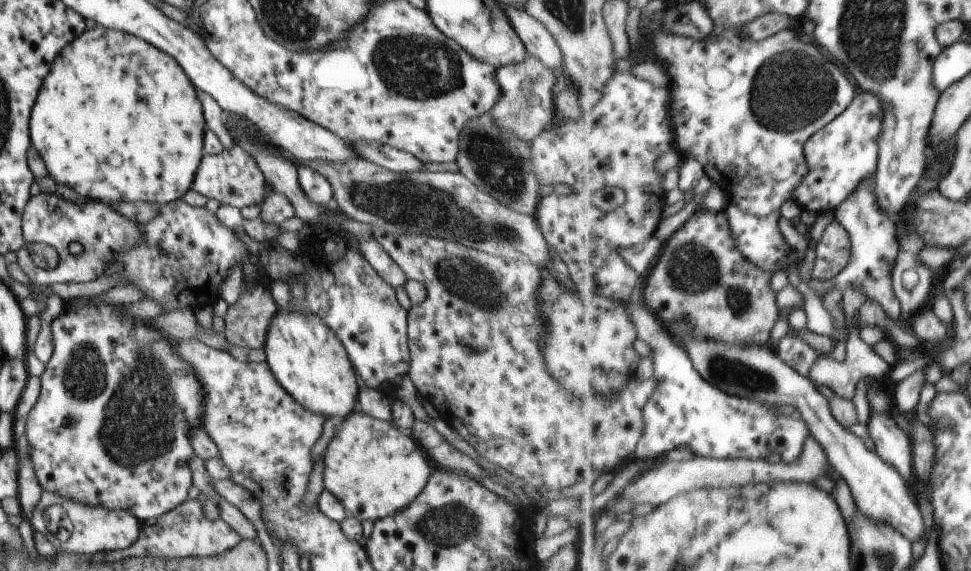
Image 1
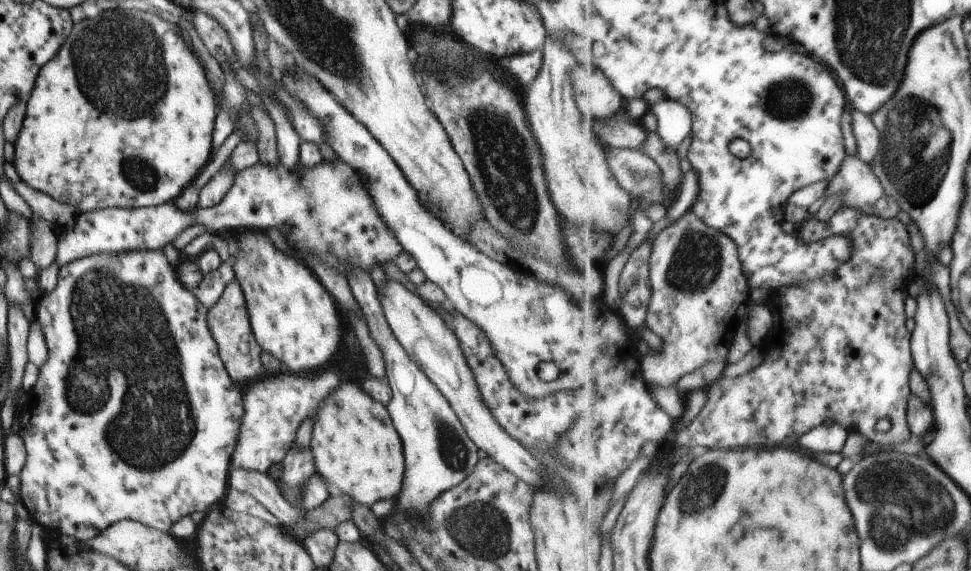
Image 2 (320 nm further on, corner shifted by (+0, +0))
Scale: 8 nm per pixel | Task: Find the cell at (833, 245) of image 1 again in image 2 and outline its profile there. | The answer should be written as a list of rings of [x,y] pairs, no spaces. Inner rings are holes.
[[[843,205],[832,217],[829,217],[829,220],[817,220],[812,214],[795,227],[794,233],[796,236],[808,245],[821,243],[835,235],[849,237],[854,244],[852,259],[842,264],[842,267],[839,267],[838,271],[834,273],[827,273],[796,285],[789,285],[769,295],[766,304],[771,309],[771,314],[774,314],[773,326],[769,330],[769,334],[767,334],[771,344],[766,343],[763,346],[767,346],[767,348],[765,348],[766,353],[761,366],[748,372],[745,376],[735,378],[735,380],[726,377],[721,378],[719,382],[715,380],[715,384],[709,390],[707,406],[703,408],[702,413],[687,428],[683,428],[679,432],[679,436],[675,440],[675,446],[687,446],[687,448],[697,448],[697,446],[707,446],[707,448],[715,448],[715,446],[719,446],[719,448],[751,448],[753,446],[755,448],[755,426],[763,428],[763,430],[759,430],[761,432],[761,442],[765,442],[765,444],[769,444],[773,448],[775,446],[795,446],[799,438],[813,431],[814,428],[821,426],[827,419],[843,425],[849,431],[857,428],[861,434],[864,434],[868,439],[881,446],[903,444],[903,442],[907,442],[911,438],[909,408],[912,394],[909,382],[911,382],[911,375],[914,369],[914,352],[912,351],[913,332],[909,332],[909,329],[907,330],[907,326],[905,326],[905,322],[907,322],[907,316],[905,316],[905,305],[907,304],[905,300],[907,300],[907,296],[912,296],[911,284],[915,284],[915,281],[919,278],[919,256],[915,256],[916,252],[912,245],[913,236],[911,236],[909,226],[903,224],[896,217],[885,219],[873,212],[866,213],[857,207]],[[879,420],[884,420],[889,428],[877,432],[877,422]]]

